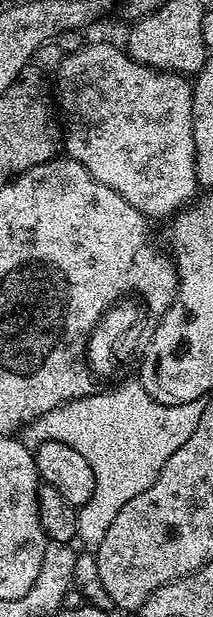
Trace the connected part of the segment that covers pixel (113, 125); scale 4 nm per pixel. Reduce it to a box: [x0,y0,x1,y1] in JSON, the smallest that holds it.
[53,42,197,218]

